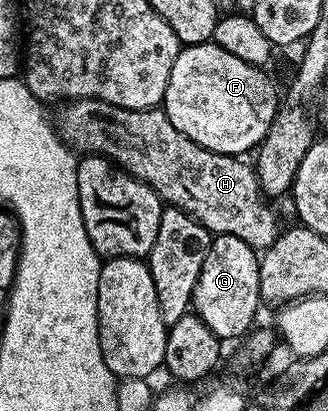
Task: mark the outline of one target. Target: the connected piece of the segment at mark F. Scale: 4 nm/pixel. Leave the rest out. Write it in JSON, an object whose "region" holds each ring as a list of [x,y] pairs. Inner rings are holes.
{"region":[[[214,42],[193,43],[181,49],[174,61],[174,69],[170,69],[170,81],[166,85],[162,109],[170,117],[174,129],[178,129],[178,133],[186,133],[190,141],[214,153],[247,156],[248,150],[251,152],[259,148],[276,116],[278,95],[276,99],[276,87],[266,72],[234,57],[234,53],[226,53],[226,49]]]}

